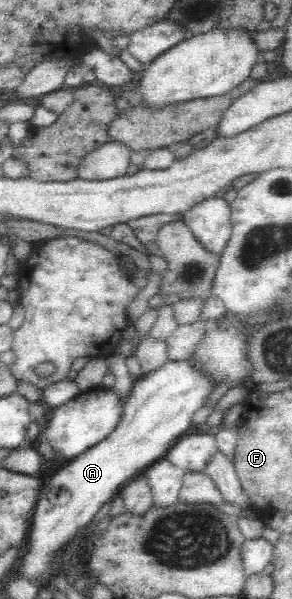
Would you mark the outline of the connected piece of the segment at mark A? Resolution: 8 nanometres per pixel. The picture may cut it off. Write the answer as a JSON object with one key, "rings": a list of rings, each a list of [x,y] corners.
{"rings":[[[190,359],[166,362],[162,368],[135,380],[125,400],[120,422],[104,440],[73,458],[51,475],[41,488],[27,534],[28,550],[22,556],[19,576],[42,580],[50,576],[52,558],[64,544],[79,539],[84,528],[105,503],[112,501],[122,486],[144,472],[155,461],[165,458],[174,443],[191,430],[194,412],[202,408],[212,394],[210,377],[202,375]]]}

